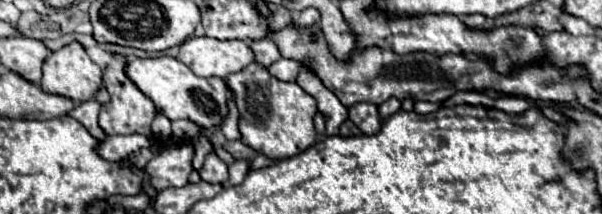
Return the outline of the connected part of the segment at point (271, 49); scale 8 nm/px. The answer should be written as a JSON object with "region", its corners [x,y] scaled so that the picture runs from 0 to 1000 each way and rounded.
{"region":[[[440,178],[437,196],[420,196],[417,234],[424,252],[424,290],[430,290],[440,318],[447,318],[453,290],[460,290],[467,271],[460,206],[453,187],[447,187],[447,178]]]}

